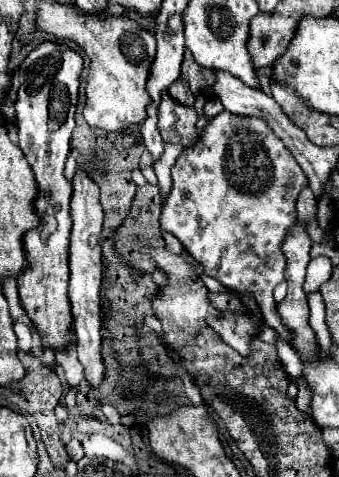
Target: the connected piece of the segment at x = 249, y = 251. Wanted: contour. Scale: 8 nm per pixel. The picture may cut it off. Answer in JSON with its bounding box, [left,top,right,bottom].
[162,111,308,344]

